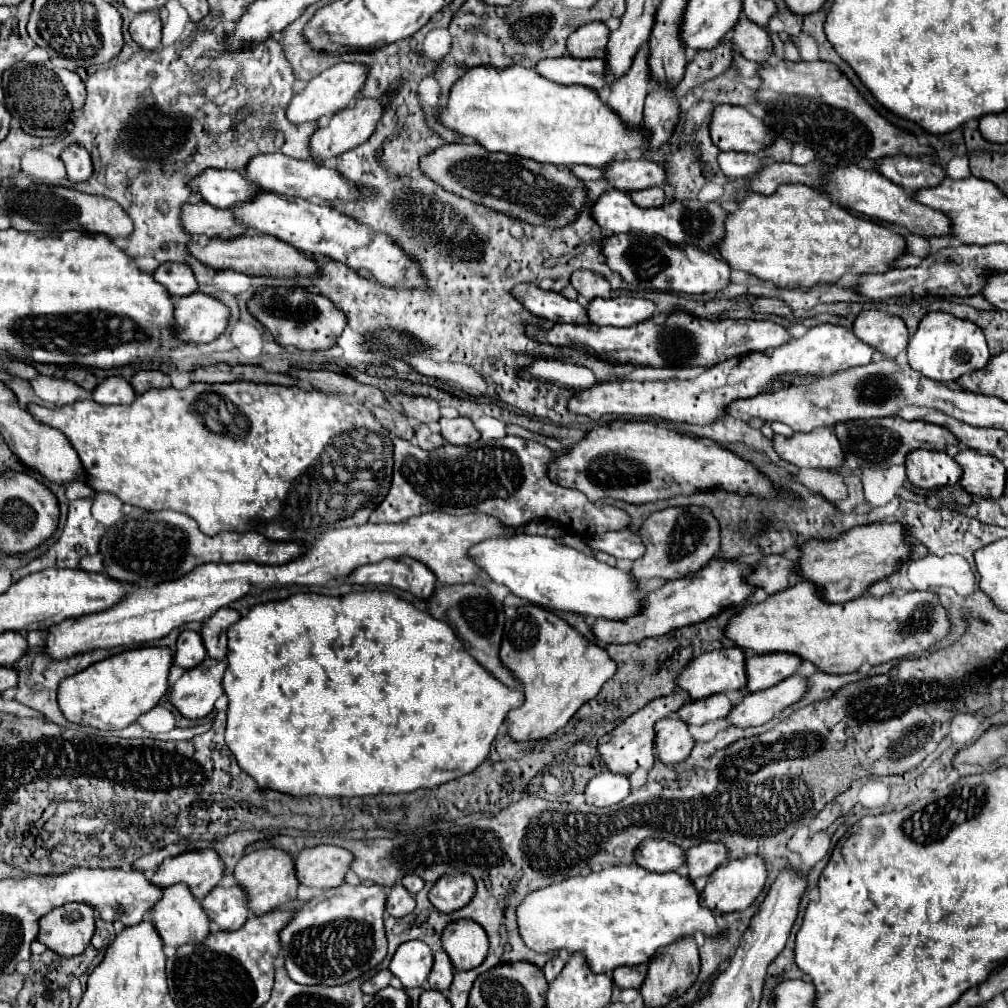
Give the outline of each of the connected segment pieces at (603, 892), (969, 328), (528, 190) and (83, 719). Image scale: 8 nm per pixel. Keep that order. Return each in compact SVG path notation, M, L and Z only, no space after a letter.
M625 864L603 868L601 872L591 872L587 876L571 876L531 892L517 906L517 930L525 946L533 952L583 952L595 974L611 974L617 966L645 964L661 946L667 946L681 936L693 936L697 930L707 936L719 934L715 914L699 904L699 894L687 876L677 872L655 874L641 866Z
M929 312L923 316L917 332L909 340L907 358L909 366L921 372L923 376L937 382L949 382L949 380L959 380L959 376L967 372L985 368L991 354L987 350L983 330L977 324L973 324L971 320L955 318L945 312Z
M445 144L437 148L435 152L429 152L421 158L421 172L429 176L435 184L439 184L443 190L457 194L461 198L473 200L475 204L485 204L487 208L501 210L505 214L511 214L519 220L525 220L529 224L541 224L549 228L561 228L575 220L579 208L585 204L585 190L581 180L577 180L569 168L553 166L553 164L537 164L535 160L509 156L503 152L487 152L479 144Z
M143 646L119 652L91 664L79 674L65 678L59 686L59 708L69 722L93 726L99 730L119 730L137 722L137 718L159 704L169 690L167 678L173 664L173 650L167 646Z

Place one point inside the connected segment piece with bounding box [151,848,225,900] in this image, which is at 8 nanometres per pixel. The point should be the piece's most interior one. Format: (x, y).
(201, 870)

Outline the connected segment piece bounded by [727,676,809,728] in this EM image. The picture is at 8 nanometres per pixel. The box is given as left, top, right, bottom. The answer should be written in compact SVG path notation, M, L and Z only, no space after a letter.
M791 676L767 690L749 692L743 702L739 702L727 716L735 726L761 726L775 718L787 706L799 702L809 692L809 682L805 676Z

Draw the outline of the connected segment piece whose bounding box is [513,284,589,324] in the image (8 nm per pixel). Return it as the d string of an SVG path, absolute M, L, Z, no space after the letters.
M519 284L513 294L525 304L525 308L553 324L589 324L585 320L585 306L577 300L567 300L561 294L545 292L531 284Z

